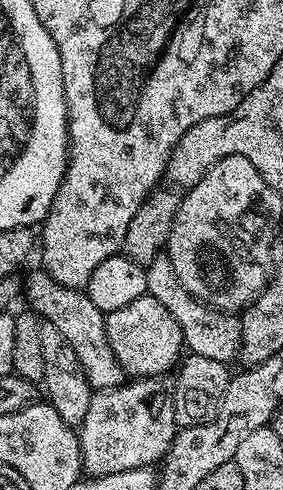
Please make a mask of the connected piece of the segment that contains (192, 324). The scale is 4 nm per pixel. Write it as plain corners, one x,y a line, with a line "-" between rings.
167,254
156,256
144,268
144,273
148,287
147,295
158,298
158,302
162,302
162,306
166,306
166,310
170,310
174,322
178,322
178,326
184,335
185,349
191,355
214,358
214,362
222,362
223,364
228,364
232,360
235,361
239,357
239,319
229,319
227,315
217,312
215,308
210,308
198,298
194,298
194,294
190,290
186,290
186,286
182,286
182,282
178,282
178,274
174,274
174,266

